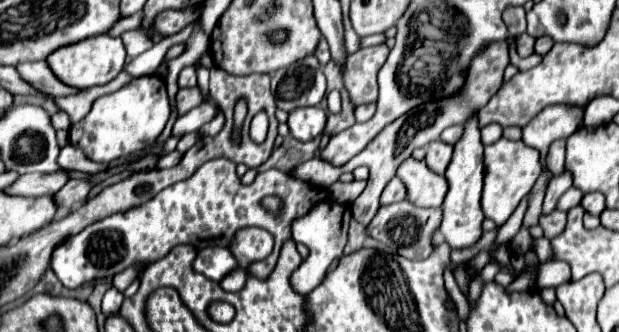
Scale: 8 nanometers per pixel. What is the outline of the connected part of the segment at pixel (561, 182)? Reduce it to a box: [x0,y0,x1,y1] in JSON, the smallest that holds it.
[542,170,572,212]

